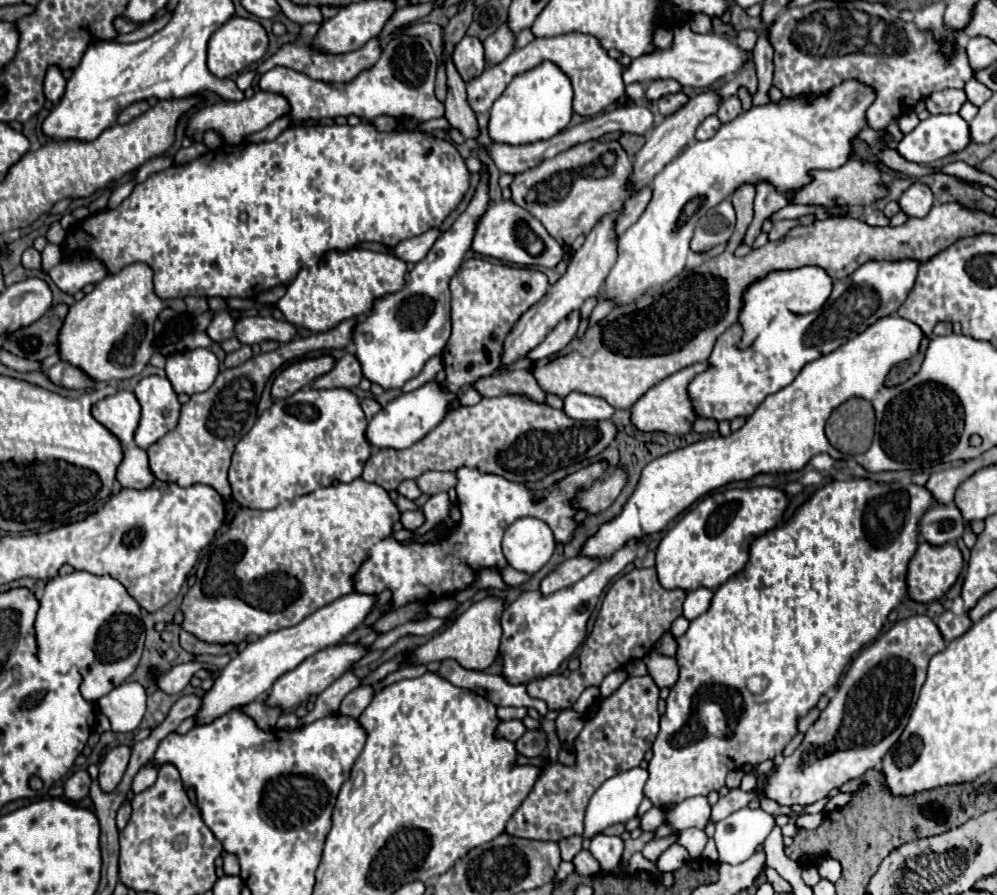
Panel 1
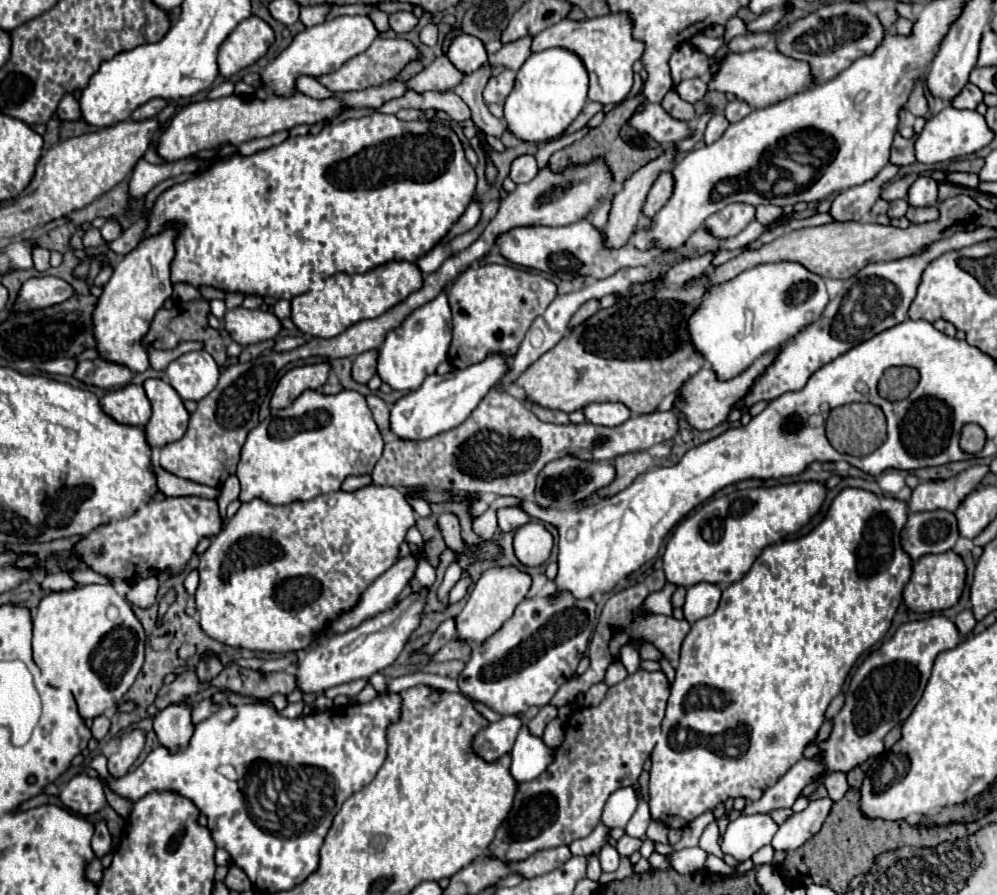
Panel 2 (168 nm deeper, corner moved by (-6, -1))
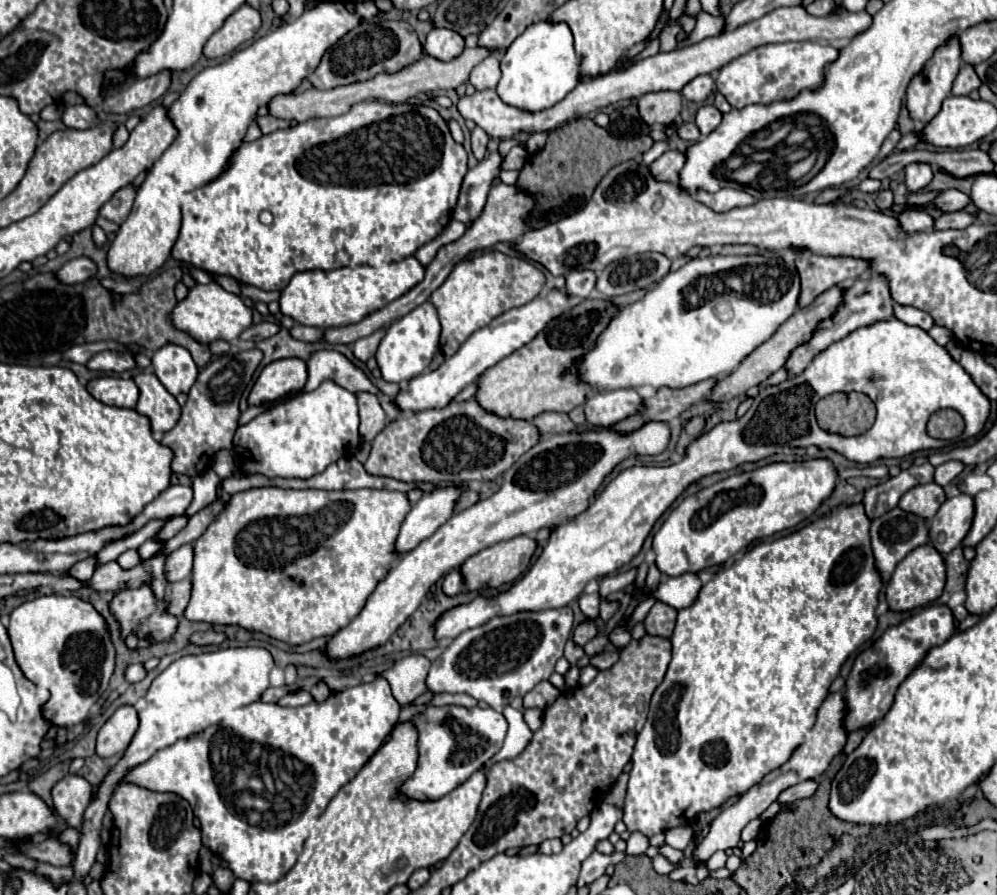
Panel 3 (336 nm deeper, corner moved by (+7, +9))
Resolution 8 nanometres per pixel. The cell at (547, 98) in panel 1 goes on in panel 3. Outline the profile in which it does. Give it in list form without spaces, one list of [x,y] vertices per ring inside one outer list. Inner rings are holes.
[[[533,23],[521,33],[501,57],[501,79],[497,95],[511,107],[537,113],[553,107],[579,83],[579,57],[573,49],[573,35],[565,23]]]

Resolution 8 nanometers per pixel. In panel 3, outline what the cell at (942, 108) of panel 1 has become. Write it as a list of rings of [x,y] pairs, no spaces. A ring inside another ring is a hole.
[[[963,65],[955,83],[953,83],[953,95],[969,95],[973,89],[981,85],[981,79],[973,71],[971,65]]]

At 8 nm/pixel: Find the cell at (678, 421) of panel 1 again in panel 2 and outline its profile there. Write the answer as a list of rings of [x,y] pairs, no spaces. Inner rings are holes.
[[[780,349],[768,351],[766,355],[762,355],[760,359],[756,359],[742,375],[738,375],[738,377],[730,379],[730,381],[718,381],[718,379],[714,379],[714,373],[712,373],[710,369],[706,369],[706,367],[700,369],[700,371],[686,383],[684,391],[680,393],[680,397],[678,397],[678,401],[676,401],[676,407],[688,417],[690,425],[696,427],[696,429],[712,429],[712,427],[724,423],[724,421],[728,419],[730,411],[736,407],[736,403],[742,401],[742,399],[748,395],[748,391],[752,389],[752,385],[756,383],[756,379],[766,373],[768,365],[774,363],[774,359],[776,359],[778,353],[780,353]]]

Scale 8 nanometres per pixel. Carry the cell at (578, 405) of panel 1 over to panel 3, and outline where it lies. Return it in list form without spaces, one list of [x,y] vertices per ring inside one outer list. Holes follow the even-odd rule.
[[[615,389],[609,393],[593,393],[585,401],[585,415],[591,425],[613,425],[641,409],[641,397],[635,389]]]

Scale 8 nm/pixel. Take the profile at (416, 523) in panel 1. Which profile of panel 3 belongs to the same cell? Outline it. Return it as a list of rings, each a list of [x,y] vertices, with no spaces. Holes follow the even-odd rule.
[[[467,489],[465,493],[461,493],[461,501],[457,501],[457,509],[455,509],[453,513],[461,513],[463,509],[467,509],[467,507],[475,505],[475,503],[477,503],[477,499],[479,499],[477,491],[473,491],[473,489]]]

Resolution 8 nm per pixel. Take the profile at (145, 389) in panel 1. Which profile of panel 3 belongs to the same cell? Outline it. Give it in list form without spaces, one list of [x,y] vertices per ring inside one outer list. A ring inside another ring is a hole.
[[[153,373],[135,375],[135,383],[139,387],[137,413],[145,415],[151,423],[151,431],[165,433],[175,427],[181,415],[181,407],[175,397],[163,387],[163,383]]]

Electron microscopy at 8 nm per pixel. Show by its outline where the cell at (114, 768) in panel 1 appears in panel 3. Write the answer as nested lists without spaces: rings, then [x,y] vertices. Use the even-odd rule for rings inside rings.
[[[129,705],[119,707],[107,719],[107,723],[101,727],[97,735],[97,755],[105,759],[125,751],[137,731],[137,725],[139,725],[139,719],[137,719],[135,707],[129,707]]]

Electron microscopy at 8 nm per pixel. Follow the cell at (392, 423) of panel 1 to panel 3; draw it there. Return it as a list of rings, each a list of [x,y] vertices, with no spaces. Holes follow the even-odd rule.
[[[553,289],[545,297],[537,297],[523,307],[505,311],[503,315],[495,317],[487,327],[473,333],[453,357],[447,357],[441,363],[441,367],[413,377],[409,381],[409,387],[395,395],[393,403],[397,405],[397,409],[401,409],[401,413],[417,413],[417,411],[427,411],[427,409],[447,407],[469,383],[473,383],[481,373],[485,373],[485,369],[493,367],[501,359],[509,357],[509,353],[517,351],[525,343],[529,343],[549,323],[549,319],[563,315],[567,309],[569,309],[569,297],[565,293]]]

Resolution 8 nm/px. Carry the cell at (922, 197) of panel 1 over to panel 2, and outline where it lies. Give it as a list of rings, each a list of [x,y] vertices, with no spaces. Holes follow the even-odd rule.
[[[918,177],[908,191],[908,203],[914,207],[928,207],[936,205],[936,201],[938,201],[938,183],[932,177]]]

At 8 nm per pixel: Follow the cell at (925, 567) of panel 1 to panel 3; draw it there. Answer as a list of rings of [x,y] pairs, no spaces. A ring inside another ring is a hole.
[[[921,545],[921,547],[913,549],[913,553],[909,553],[893,571],[893,575],[887,583],[887,589],[885,589],[887,603],[893,611],[909,611],[915,607],[923,607],[941,597],[945,579],[947,579],[947,569],[945,569],[943,555],[937,553],[937,549],[933,545]]]

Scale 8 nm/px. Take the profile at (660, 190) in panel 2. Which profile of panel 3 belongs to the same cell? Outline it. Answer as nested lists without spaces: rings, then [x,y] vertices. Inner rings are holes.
[[[665,151],[657,161],[653,161],[649,165],[649,173],[653,173],[653,177],[657,177],[657,181],[669,181],[669,183],[677,183],[679,179],[679,169],[685,163],[685,155],[681,151]]]

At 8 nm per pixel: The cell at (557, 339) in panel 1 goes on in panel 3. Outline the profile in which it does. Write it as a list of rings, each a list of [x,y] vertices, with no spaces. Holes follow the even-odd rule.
[[[571,271],[567,273],[565,293],[573,299],[585,299],[595,289],[595,273],[593,271]]]

